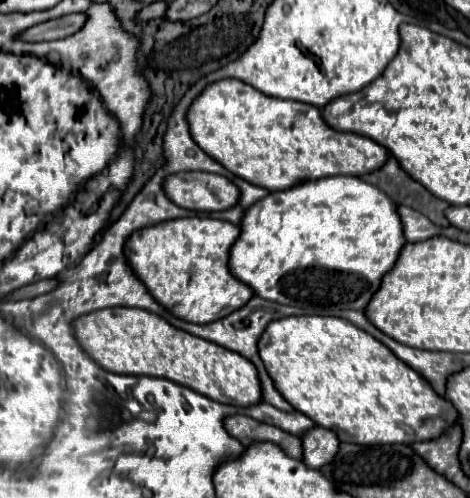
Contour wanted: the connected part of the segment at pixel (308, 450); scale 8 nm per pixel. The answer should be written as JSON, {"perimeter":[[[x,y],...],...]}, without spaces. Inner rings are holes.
{"perimeter":[[[320,426],[306,430],[300,436],[300,440],[302,440],[302,462],[308,468],[316,470],[336,456],[336,446],[340,444],[336,434],[332,434],[332,430],[324,430]]]}

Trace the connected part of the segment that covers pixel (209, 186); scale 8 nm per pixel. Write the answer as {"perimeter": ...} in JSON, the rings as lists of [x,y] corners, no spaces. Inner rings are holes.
{"perimeter":[[[178,172],[164,180],[164,194],[176,206],[198,212],[220,212],[238,202],[238,188],[210,172]]]}

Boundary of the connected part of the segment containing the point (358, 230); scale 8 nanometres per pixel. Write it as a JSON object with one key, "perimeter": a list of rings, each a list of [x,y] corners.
{"perimeter":[[[328,176],[328,178],[320,178],[320,180],[310,180],[298,186],[292,186],[288,190],[280,190],[280,192],[270,192],[266,198],[260,198],[258,202],[254,202],[254,206],[250,206],[242,220],[240,220],[240,236],[236,240],[236,244],[232,244],[232,252],[230,252],[230,272],[242,280],[246,286],[250,286],[254,290],[256,296],[278,302],[278,304],[288,304],[288,306],[300,306],[302,310],[306,310],[306,314],[316,314],[316,312],[342,312],[342,310],[364,310],[368,300],[372,298],[372,294],[380,288],[382,276],[394,266],[394,262],[398,260],[398,252],[404,246],[404,232],[400,226],[400,216],[396,214],[396,204],[386,196],[380,194],[380,190],[376,190],[374,186],[368,186],[368,182],[356,178],[356,176]]]}

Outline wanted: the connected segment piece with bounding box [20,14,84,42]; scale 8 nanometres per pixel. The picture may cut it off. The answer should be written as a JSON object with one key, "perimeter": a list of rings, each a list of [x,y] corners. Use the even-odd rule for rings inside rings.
{"perimeter":[[[70,14],[56,20],[48,20],[42,24],[32,26],[30,30],[24,30],[20,34],[20,40],[24,42],[42,42],[42,40],[58,40],[64,36],[70,36],[78,30],[78,26],[84,24],[84,14]]]}

